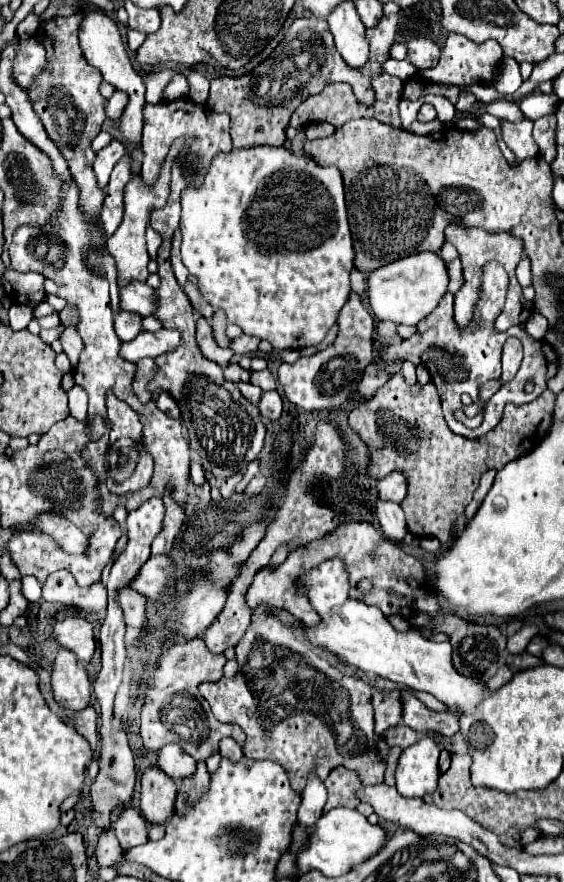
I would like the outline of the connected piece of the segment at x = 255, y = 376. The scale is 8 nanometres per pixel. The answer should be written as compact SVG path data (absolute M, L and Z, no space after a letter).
M262 370L262 372L252 372L250 374L250 382L254 386L260 386L262 390L274 390L276 388L276 380L270 374L270 370Z

